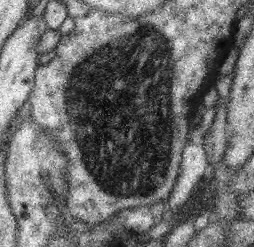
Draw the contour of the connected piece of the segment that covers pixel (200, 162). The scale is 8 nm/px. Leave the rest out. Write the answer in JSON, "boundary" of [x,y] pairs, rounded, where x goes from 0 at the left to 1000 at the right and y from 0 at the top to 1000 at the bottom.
{"boundary":[[[850,425],[831,433],[835,449],[811,441],[795,502],[772,510],[724,591],[713,648],[713,688],[697,733],[654,806],[654,854],[697,854],[717,846],[756,794],[756,769],[795,717],[823,700],[823,660],[807,611],[803,543],[843,490]]]}

